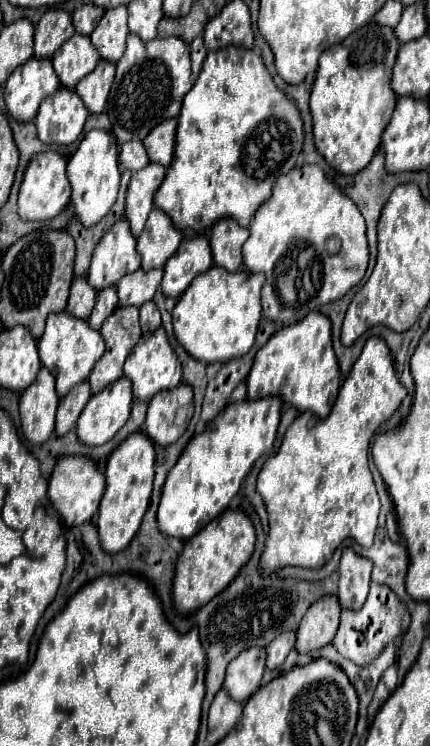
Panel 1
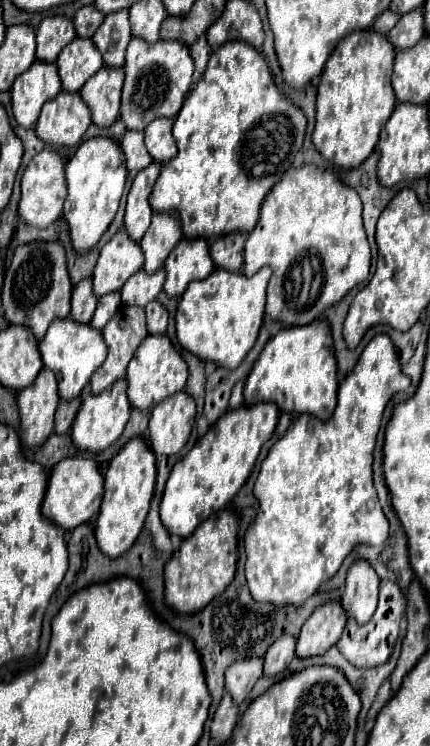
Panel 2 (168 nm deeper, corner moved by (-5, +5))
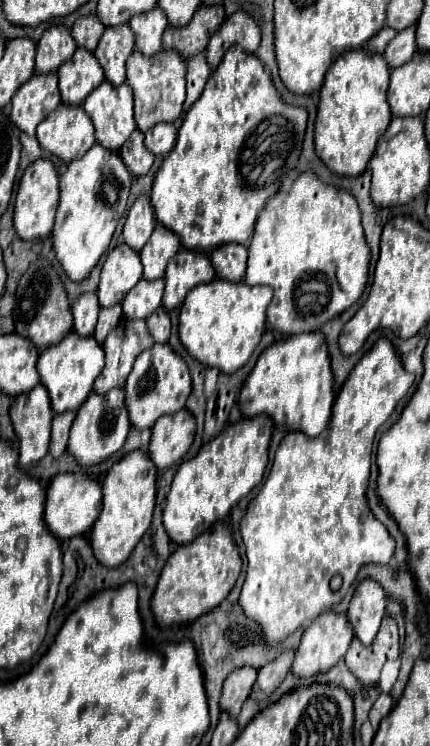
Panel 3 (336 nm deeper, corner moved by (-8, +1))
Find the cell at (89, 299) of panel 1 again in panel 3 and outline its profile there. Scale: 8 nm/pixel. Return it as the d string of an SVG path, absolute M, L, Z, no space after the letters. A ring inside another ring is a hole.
M94 292L82 294L74 304L72 304L72 314L74 314L74 332L80 336L90 336L96 328L100 304Z

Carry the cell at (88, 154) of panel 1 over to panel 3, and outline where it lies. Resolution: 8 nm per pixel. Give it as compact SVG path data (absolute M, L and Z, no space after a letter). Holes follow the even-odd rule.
M94 144L84 158L70 162L68 170L60 176L60 206L52 230L56 258L70 280L80 282L88 278L90 270L98 264L108 250L112 234L124 216L130 192L132 174L124 166L118 152Z

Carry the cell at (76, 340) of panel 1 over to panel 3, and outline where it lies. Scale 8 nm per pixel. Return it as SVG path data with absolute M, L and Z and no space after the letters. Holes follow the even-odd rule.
M70 332L64 340L56 342L56 346L48 346L48 350L40 352L38 358L38 374L40 382L46 386L54 412L78 410L82 402L90 396L92 384L96 376L104 368L104 350L94 340L94 336L80 338L80 334Z

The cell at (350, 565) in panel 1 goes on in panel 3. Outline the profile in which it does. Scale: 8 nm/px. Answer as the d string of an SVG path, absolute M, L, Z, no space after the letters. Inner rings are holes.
M364 578L356 586L354 598L350 600L348 606L348 620L352 622L354 632L362 644L368 646L374 640L384 614L386 614L386 594L382 586L372 578Z

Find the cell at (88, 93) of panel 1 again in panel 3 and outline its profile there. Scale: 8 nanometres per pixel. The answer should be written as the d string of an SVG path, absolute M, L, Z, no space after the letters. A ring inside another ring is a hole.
M102 82L84 100L84 110L94 122L96 142L108 150L118 150L136 130L132 112L132 88L128 82L112 86Z

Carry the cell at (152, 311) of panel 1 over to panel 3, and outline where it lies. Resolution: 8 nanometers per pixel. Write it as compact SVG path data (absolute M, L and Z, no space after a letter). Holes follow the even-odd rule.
M158 308L156 312L152 312L148 316L146 322L148 322L148 330L154 336L154 340L160 342L160 344L166 344L168 338L170 338L170 318L168 318L166 310Z

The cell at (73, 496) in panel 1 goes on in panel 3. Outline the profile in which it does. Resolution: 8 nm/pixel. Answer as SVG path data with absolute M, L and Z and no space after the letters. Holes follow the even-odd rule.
M82 472L58 474L50 482L48 496L46 496L46 510L44 510L46 528L60 540L80 536L92 528L92 524L100 514L100 506L102 506L102 488L92 476Z

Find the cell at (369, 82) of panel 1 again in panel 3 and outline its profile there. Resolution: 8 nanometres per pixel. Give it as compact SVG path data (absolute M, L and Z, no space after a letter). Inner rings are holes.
M366 48L340 54L340 58L330 66L320 90L314 142L316 154L332 172L340 176L360 176L366 170L376 142L392 120L392 112L386 102L388 82L388 62L384 62L382 54Z

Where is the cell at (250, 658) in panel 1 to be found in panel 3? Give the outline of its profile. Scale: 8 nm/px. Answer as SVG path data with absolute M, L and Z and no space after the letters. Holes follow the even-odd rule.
M242 666L240 670L234 670L232 674L228 674L228 678L224 680L224 690L220 698L222 710L226 710L230 716L238 716L242 704L248 700L250 690L256 682L256 674L258 670L252 666Z

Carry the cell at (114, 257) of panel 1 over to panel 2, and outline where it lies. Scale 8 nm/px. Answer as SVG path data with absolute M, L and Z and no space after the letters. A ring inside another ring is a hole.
M119 230L101 250L93 272L93 294L97 298L123 288L129 276L143 266L143 254L125 230Z

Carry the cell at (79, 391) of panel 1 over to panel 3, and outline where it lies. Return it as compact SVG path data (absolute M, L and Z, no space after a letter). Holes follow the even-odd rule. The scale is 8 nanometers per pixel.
M74 412L54 414L54 420L52 420L52 442L50 442L50 454L52 456L60 456L66 450L72 422L74 422Z

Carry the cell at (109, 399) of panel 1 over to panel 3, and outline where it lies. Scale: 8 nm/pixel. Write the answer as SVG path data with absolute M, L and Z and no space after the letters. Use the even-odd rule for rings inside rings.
M114 388L106 396L92 392L88 400L76 412L76 420L70 430L68 452L78 460L80 466L98 464L110 458L114 452L118 452L124 446L128 430L130 430L130 422L128 422L128 412L124 406L124 390Z

